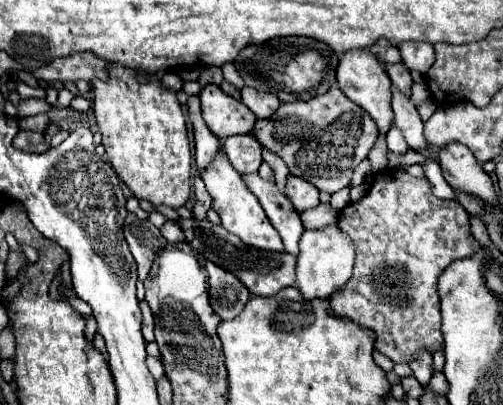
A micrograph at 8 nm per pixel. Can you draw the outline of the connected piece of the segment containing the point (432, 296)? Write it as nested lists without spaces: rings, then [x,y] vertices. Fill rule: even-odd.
[[[386,169],[374,177],[370,191],[356,205],[346,205],[340,211],[338,229],[354,241],[356,265],[352,279],[330,295],[332,311],[360,327],[372,329],[376,333],[374,347],[394,363],[408,363],[420,347],[426,347],[430,353],[442,349],[438,277],[452,261],[472,257],[482,249],[472,237],[470,217],[464,207],[456,201],[438,199],[426,177],[418,179],[402,169]]]

